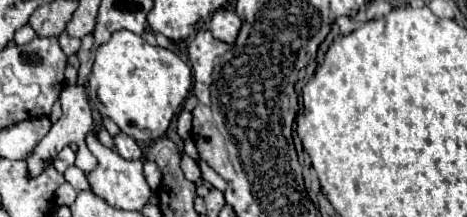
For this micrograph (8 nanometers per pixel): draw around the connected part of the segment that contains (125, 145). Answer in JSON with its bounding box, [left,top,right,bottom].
[113,133,141,159]

